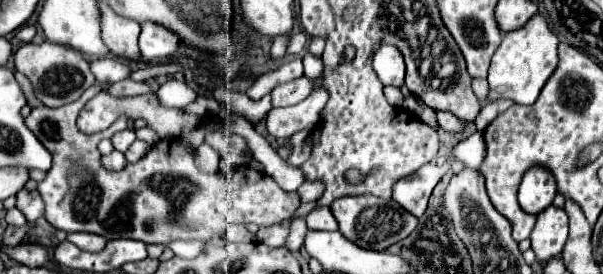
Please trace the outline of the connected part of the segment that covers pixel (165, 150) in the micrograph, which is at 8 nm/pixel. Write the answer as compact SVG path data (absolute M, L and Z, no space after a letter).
M101 85L89 87L77 101L49 109L49 107L33 107L31 115L25 119L25 125L29 131L35 133L35 137L51 151L53 155L53 167L49 169L45 181L39 183L37 191L43 197L45 203L45 219L55 227L65 233L73 231L85 231L85 233L95 233L103 235L109 239L137 239L143 243L161 243L167 245L175 239L185 239L185 241L209 241L213 237L223 237L227 225L239 223L255 223L259 227L269 227L269 225L279 225L281 221L293 217L293 213L299 207L299 195L297 193L285 193L269 175L245 167L243 171L237 171L235 177L225 179L221 173L201 173L195 167L195 153L185 147L183 143L179 145L175 139L169 141L159 141L141 161L129 165L129 169L123 171L107 171L99 163L99 151L97 143L103 139L110 139L117 131L127 129L127 119L121 117L113 125L101 131L87 135L77 129L77 115L83 109L83 105L101 91Z

